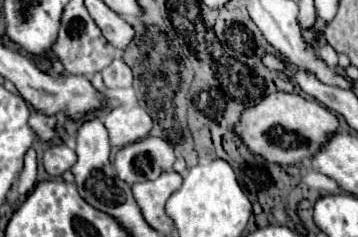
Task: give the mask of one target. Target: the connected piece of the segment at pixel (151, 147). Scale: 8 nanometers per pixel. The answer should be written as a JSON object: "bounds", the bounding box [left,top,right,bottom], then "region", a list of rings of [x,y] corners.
{"bounds":[114,137,176,185],"region":[[[146,137],[122,147],[114,157],[114,167],[120,179],[134,185],[170,171],[174,161],[176,155],[168,141],[160,137]]]}

